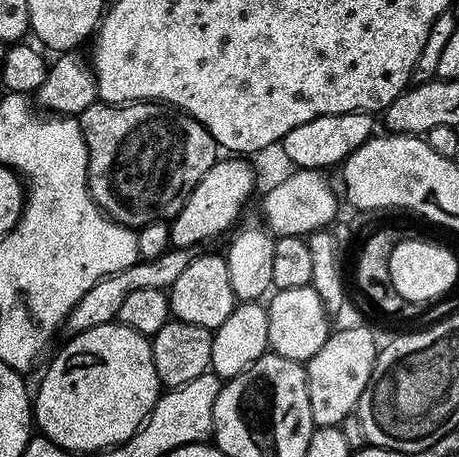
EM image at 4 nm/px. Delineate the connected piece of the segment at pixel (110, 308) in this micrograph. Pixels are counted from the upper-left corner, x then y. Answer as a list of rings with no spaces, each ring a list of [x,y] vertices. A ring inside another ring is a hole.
[[[168,248],[165,254],[160,254],[157,258],[145,257],[122,272],[114,272],[98,280],[98,284],[94,284],[94,288],[90,288],[90,292],[86,292],[86,296],[82,296],[82,300],[78,300],[78,304],[70,312],[66,323],[67,333],[69,335],[80,334],[83,330],[98,328],[102,324],[113,321],[118,308],[122,308],[122,303],[126,301],[126,296],[130,296],[130,292],[138,288],[158,288],[165,292],[171,291],[174,280],[182,276],[184,269],[194,261],[196,256],[197,251],[192,248]]]

